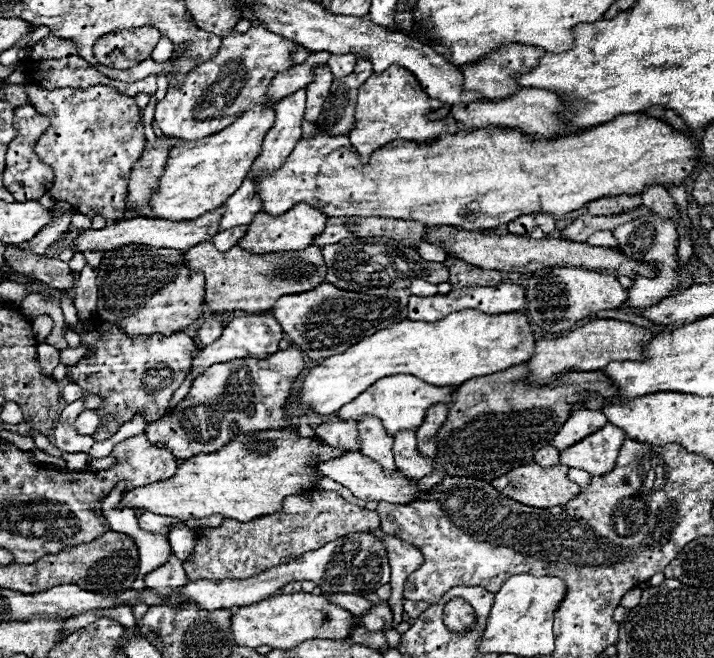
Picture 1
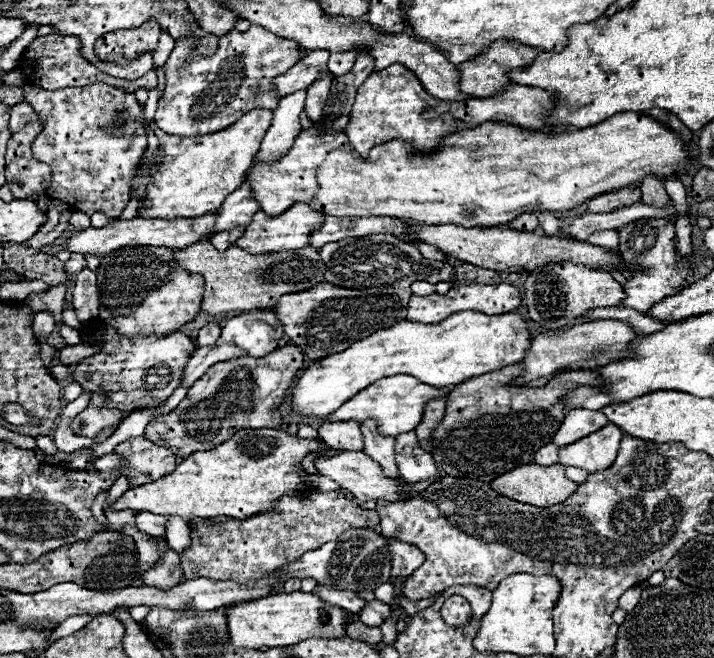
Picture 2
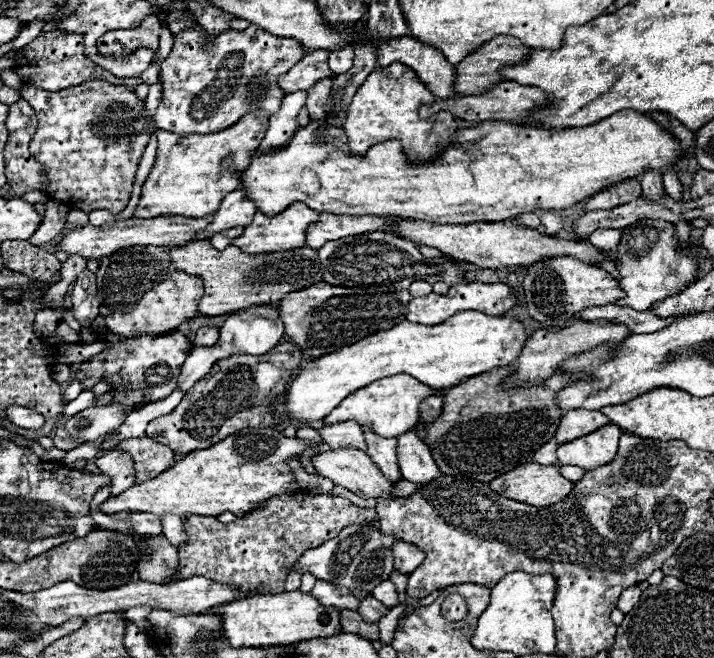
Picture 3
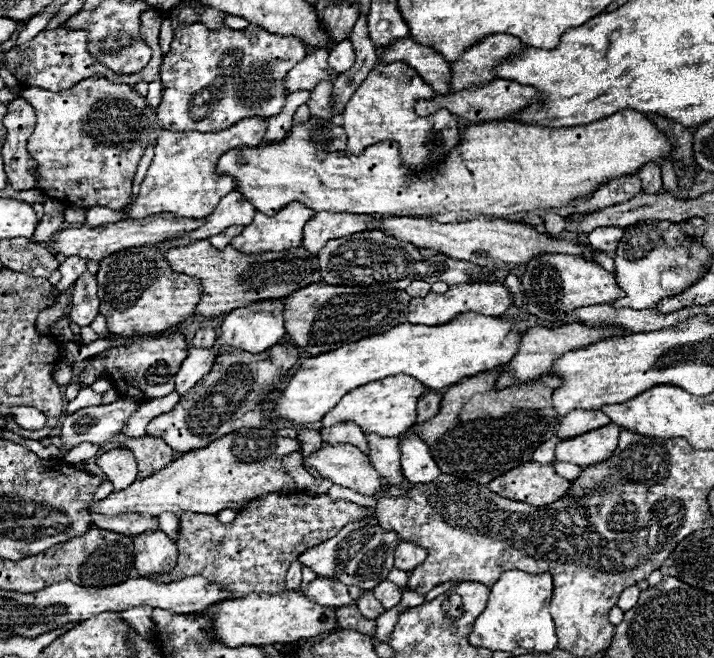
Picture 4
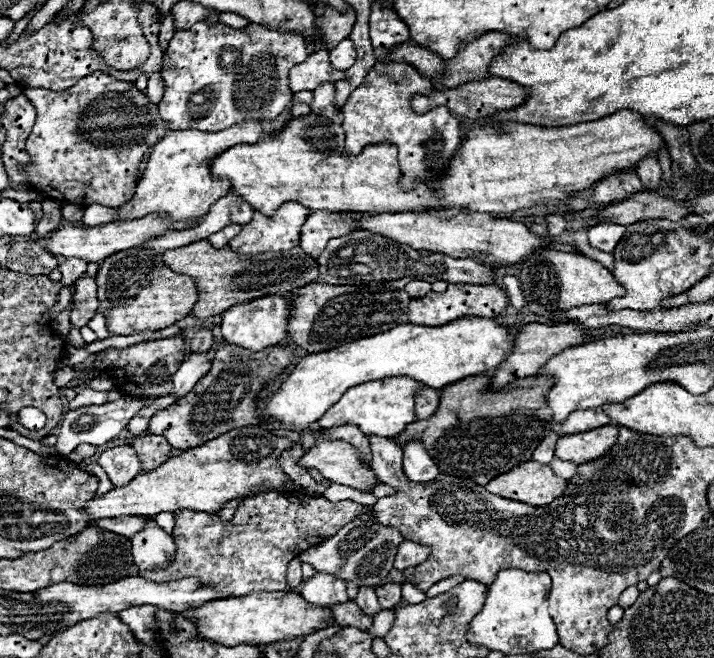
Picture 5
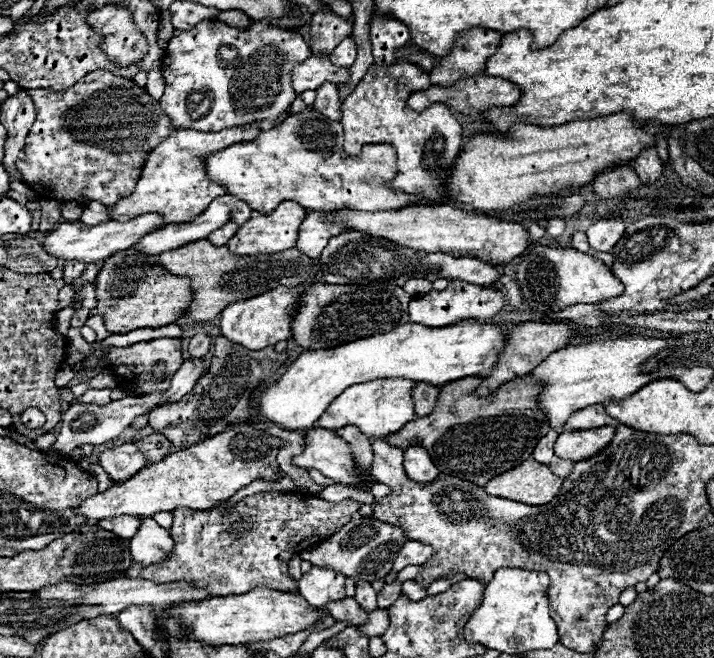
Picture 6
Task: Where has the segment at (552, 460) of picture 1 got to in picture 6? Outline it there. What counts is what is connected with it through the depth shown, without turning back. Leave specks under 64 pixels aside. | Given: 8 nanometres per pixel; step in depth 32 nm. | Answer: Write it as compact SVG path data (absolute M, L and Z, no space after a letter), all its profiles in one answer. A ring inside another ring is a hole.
M550 430L550 432L548 432L548 436L544 436L544 438L538 442L538 446L534 448L532 458L534 458L536 462L540 462L540 464L548 464L548 462L552 460L552 456L554 456L552 446L554 446L556 438L558 438L558 432Z

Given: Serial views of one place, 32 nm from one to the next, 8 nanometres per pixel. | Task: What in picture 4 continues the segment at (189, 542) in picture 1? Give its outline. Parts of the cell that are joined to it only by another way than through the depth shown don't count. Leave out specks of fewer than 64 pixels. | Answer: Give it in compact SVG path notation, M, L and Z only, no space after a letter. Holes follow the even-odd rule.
M174 514L158 516L158 524L160 524L160 530L164 530L172 540L178 538L178 516Z

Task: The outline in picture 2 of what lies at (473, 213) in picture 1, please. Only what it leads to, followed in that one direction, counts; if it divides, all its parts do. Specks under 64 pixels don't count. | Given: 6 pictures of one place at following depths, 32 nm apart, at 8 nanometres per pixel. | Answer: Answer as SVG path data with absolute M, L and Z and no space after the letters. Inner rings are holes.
M620 112L620 114L608 118L600 124L580 128L580 130L562 130L562 132L532 132L532 130L516 128L516 126L510 126L510 124L480 124L478 128L472 128L472 130L454 132L430 156L416 154L412 148L406 148L406 144L402 140L390 140L390 142L384 142L380 146L374 146L370 150L368 158L364 158L364 160L358 158L358 154L354 150L350 150L350 144L348 144L348 138L346 138L344 132L336 132L336 130L324 128L324 124L320 124L320 122L312 122L310 128L302 130L296 136L292 148L282 158L278 158L274 164L254 162L252 168L246 172L244 180L250 184L254 200L260 204L260 210L264 214L270 214L270 216L282 214L284 210L290 208L290 204L304 202L310 208L320 210L322 214L332 214L332 216L390 216L390 218L404 218L404 220L426 222L426 224L456 224L456 226L472 228L472 226L484 226L484 224L486 226L488 224L506 224L506 222L512 222L514 218L518 218L520 214L536 212L536 210L538 212L546 212L546 210L566 212L566 210L572 210L572 208L588 202L590 198L594 198L598 194L612 192L612 190L618 190L618 188L630 186L630 184L642 184L644 176L648 176L648 174L658 174L658 178L662 178L662 180L670 174L680 174L688 168L688 160L690 160L690 148L684 146L684 142L670 128L666 128L660 122L652 120L650 116L644 116L644 114L638 114L638 112Z

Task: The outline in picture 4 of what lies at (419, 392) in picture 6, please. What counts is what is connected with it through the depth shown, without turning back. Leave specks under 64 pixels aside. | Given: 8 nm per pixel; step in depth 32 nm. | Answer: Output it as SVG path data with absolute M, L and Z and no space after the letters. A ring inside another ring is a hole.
M428 390L426 394L422 394L422 398L418 398L418 420L430 420L432 416L436 416L436 412L440 410L440 400L442 396L438 396L438 392Z

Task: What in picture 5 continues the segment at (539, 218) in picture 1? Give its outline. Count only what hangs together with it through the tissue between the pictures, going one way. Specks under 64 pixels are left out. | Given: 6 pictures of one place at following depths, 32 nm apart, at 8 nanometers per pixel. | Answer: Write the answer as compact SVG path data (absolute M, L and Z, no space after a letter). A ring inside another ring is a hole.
M546 216L546 228L548 228L548 236L560 236L564 232L566 220L562 216Z

